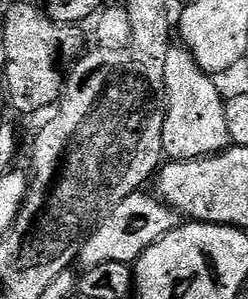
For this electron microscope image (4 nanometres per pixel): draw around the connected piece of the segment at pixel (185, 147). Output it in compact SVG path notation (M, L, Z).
M169 48L166 59L166 91L168 92L168 117L164 121L164 152L169 158L178 161L189 161L199 157L213 157L229 148L232 136L228 126L225 94L220 94L216 86L217 78L204 72L204 68L196 62L187 48Z

